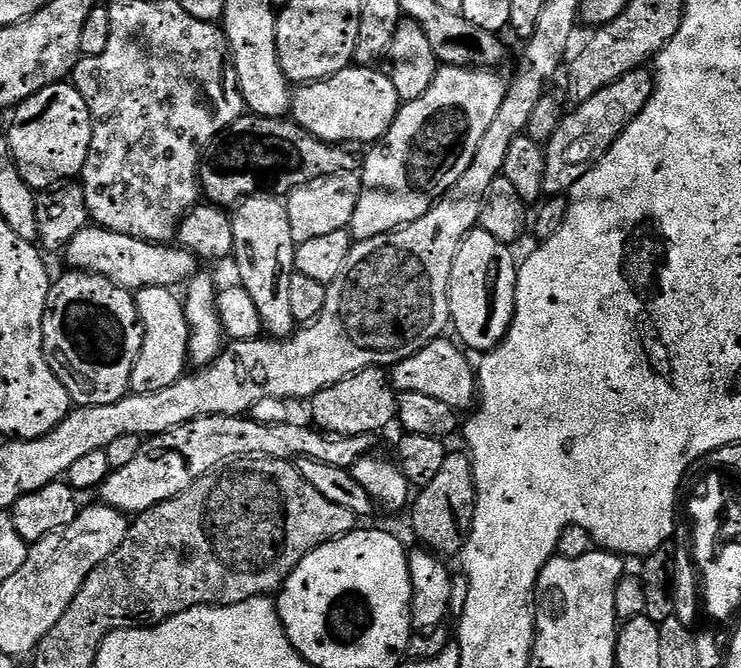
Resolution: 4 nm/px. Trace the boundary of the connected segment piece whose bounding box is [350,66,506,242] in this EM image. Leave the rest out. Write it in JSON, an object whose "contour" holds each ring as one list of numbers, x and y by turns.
{"contour":[[441,67,437,71,434,82,430,82,430,90,422,94,422,98,401,103,400,112,390,130,381,140,367,149,362,160,360,178,360,197,358,206,350,225,353,241,369,240,397,228,405,228,410,222,422,218,433,208,437,200,466,174,466,166,474,162,474,150,478,150,478,142,482,142,482,134,486,134,486,126,494,122,494,114,498,114,498,106,502,106,502,98,506,80,493,71,482,68]]}

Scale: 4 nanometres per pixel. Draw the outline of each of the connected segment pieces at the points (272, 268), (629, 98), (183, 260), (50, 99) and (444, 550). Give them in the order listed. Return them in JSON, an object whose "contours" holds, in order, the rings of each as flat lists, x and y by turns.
{"contours":[[[259,191,235,205,231,218,239,287,244,288,254,302,263,331,272,338,287,338,298,328,290,311,297,242,294,234,290,234,288,205,279,195]],[[647,67,635,68,633,72,622,74,616,82,602,86,598,94,576,104,573,112,571,109,565,115,544,148,544,192,548,196,571,192,573,186,587,174,589,166,607,154,626,126,630,126,646,102,650,102,653,83,653,73]],[[89,226,74,234,67,246,66,255,73,269,94,272,97,276,104,276,110,282,129,290,175,289,176,284,183,285,197,275,198,260,183,246,168,247,172,246,167,243,154,244,151,240,139,240,133,236,111,232,109,228]],[[75,84,46,86,46,90,38,90,38,94,17,104,11,116,6,139,22,178,33,190,51,189,83,173,92,141,92,119]],[[455,450,449,451,446,462,438,469,434,482,415,493,410,504,412,512,412,528,421,540,425,549,449,558,455,554,463,553,464,544,468,540,468,531,474,522,476,509,476,483,472,473,472,461]]]}

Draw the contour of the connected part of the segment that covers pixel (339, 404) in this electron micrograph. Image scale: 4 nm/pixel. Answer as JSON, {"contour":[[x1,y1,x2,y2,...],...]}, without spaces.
{"contour":[[367,368,311,397,311,423,319,431,333,436,372,436,396,420,397,399,389,373,384,368]]}

